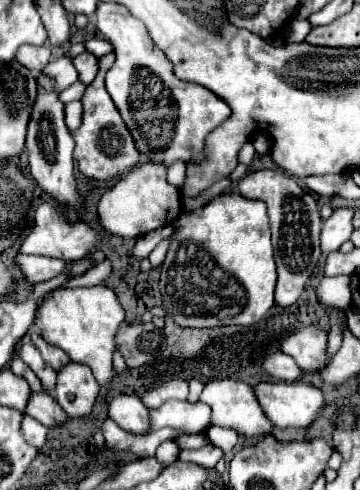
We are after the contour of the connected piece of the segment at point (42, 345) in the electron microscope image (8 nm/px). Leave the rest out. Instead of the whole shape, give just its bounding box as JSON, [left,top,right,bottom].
[30,332,70,372]

